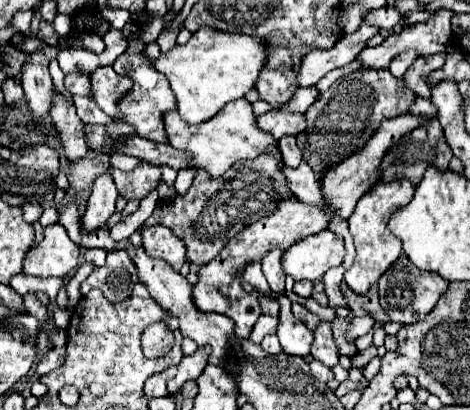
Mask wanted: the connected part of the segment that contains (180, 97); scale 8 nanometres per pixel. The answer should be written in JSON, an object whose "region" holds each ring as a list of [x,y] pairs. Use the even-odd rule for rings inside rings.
{"region":[[[200,27],[186,45],[176,45],[168,53],[150,61],[170,81],[172,93],[178,101],[180,119],[188,125],[202,123],[214,117],[228,101],[240,99],[256,85],[258,71],[266,63],[266,47],[260,39],[222,33],[212,27]]]}

